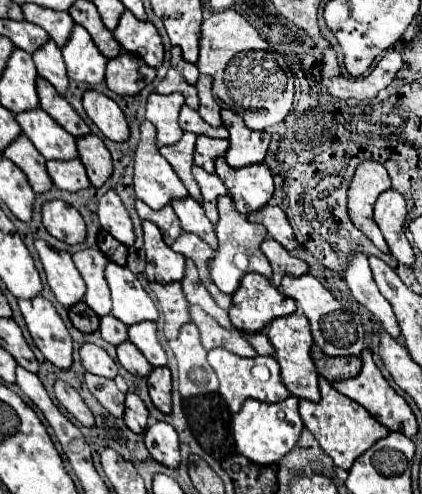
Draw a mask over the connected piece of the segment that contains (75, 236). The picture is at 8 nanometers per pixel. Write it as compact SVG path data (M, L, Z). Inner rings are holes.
M60 199L46 201L42 205L42 223L52 237L70 245L76 245L86 237L86 225L82 215L72 205Z

